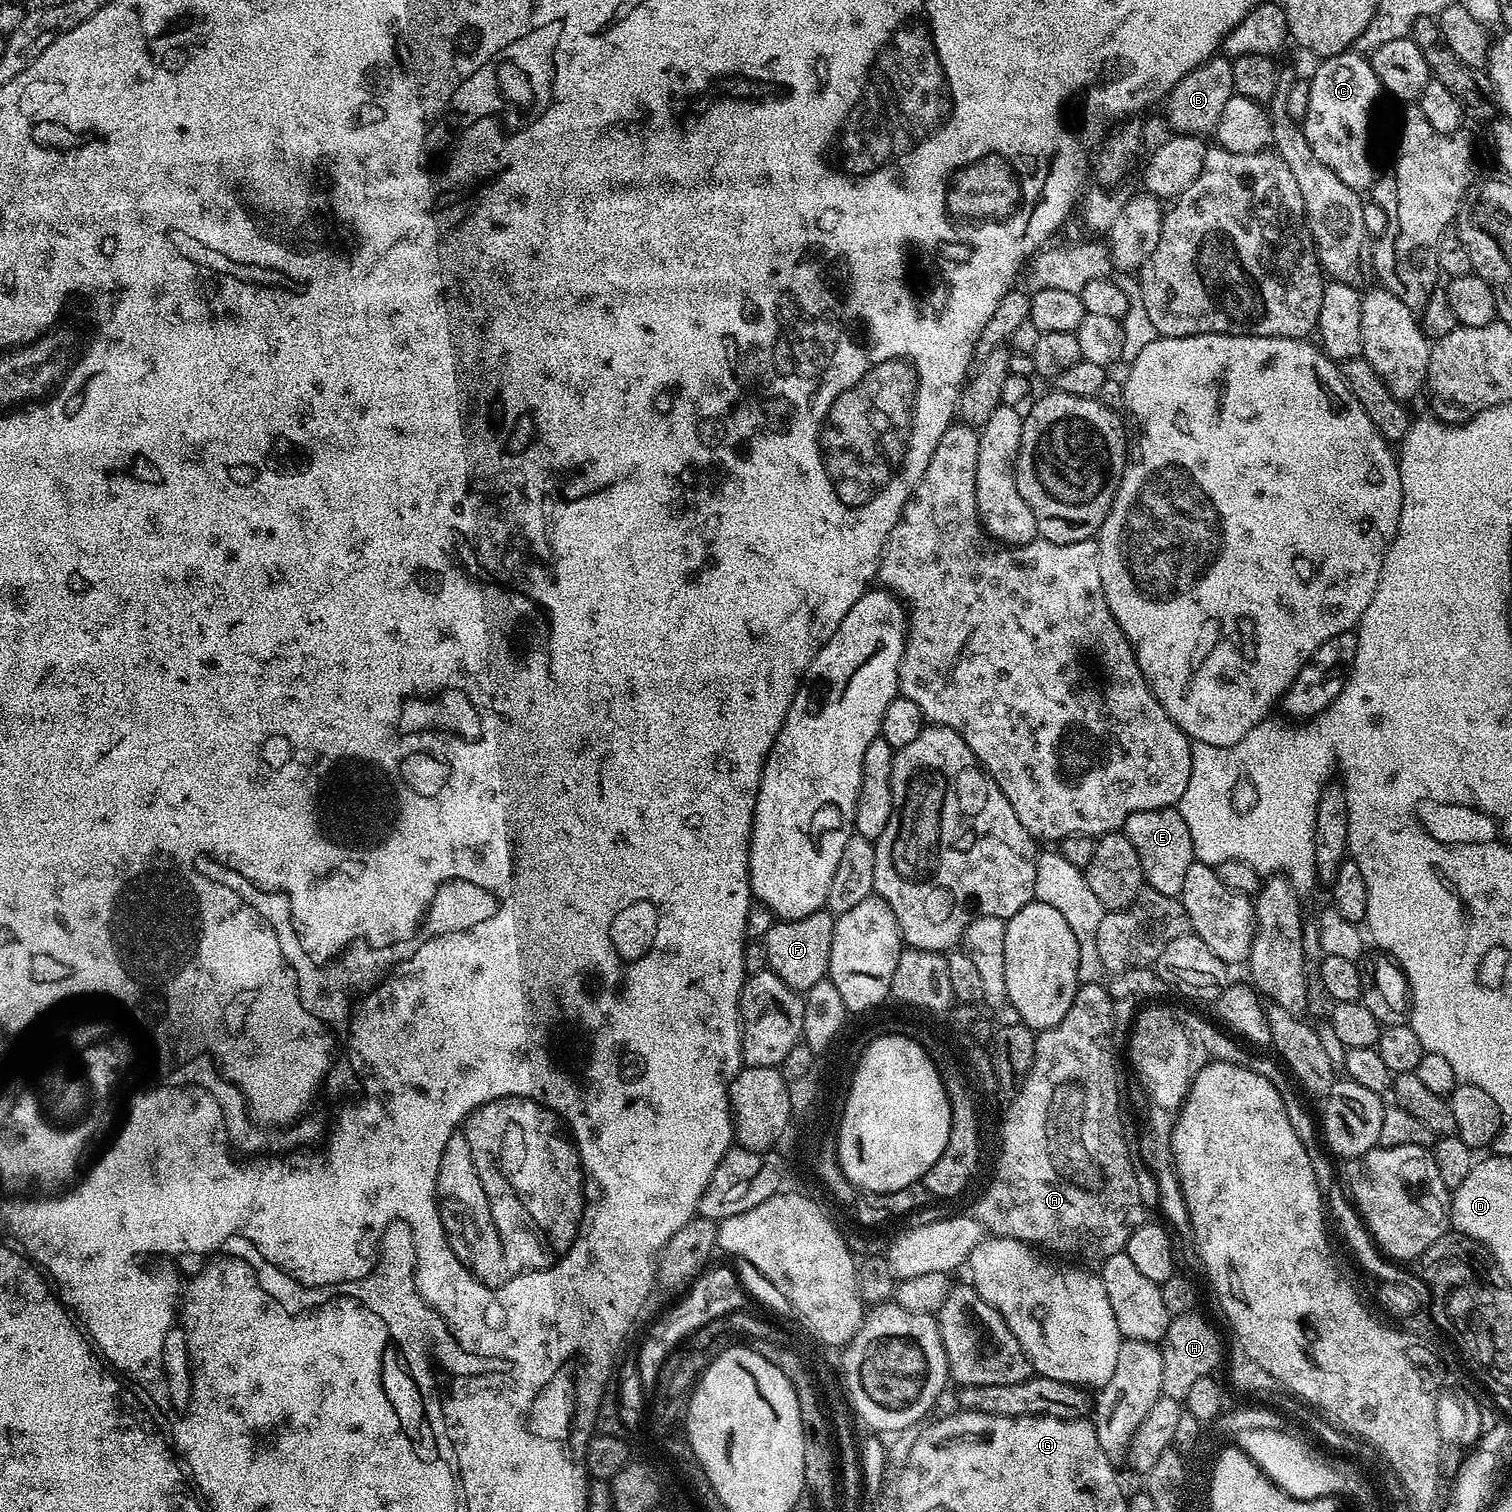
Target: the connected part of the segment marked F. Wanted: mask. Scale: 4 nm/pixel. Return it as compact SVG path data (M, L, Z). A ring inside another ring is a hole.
M827 910L806 914L806 918L773 923L762 939L764 956L768 959L767 971L778 974L778 978L782 978L782 982L786 982L786 986L790 986L794 991L801 994L808 992L814 982L827 977L835 925L833 913Z

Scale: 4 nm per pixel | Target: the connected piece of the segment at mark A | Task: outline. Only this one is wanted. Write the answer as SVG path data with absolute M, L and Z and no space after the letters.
M1100 982L1080 984L1070 1010L1066 1010L1066 1018L1062 1018L1062 1022L1052 1028L1043 1029L1036 1036L1033 1064L1022 1077L1024 1085L1019 1085L1012 1097L1017 1096L1004 1112L1004 1121L1001 1119L998 1124L998 1155L1002 1162L994 1167L992 1181L974 1209L976 1221L992 1236L1013 1236L1023 1244L1031 1244L1060 1258L1077 1256L1080 1262L1102 1262L1125 1251L1130 1242L1130 1234L1134 1234L1136 1227L1146 1220L1144 1200L1140 1197L1140 1180L1136 1177L1138 1164L1134 1159L1134 1148L1128 1145L1128 1136L1124 1133L1124 1104L1120 1101L1121 1078L1110 1080L1114 1084L1106 1086L1102 1092L1106 1104L1100 1100L1100 1108L1094 1108L1094 1094L1088 1094L1094 1090L1088 1086L1094 1084L1094 1080L1088 1080L1092 1076L1074 1078L1070 1072L1074 1064L1080 1068L1080 1064L1086 1062L1100 1062L1102 1074L1104 1056L1113 1056L1118 1052L1116 1000L1104 986Z

